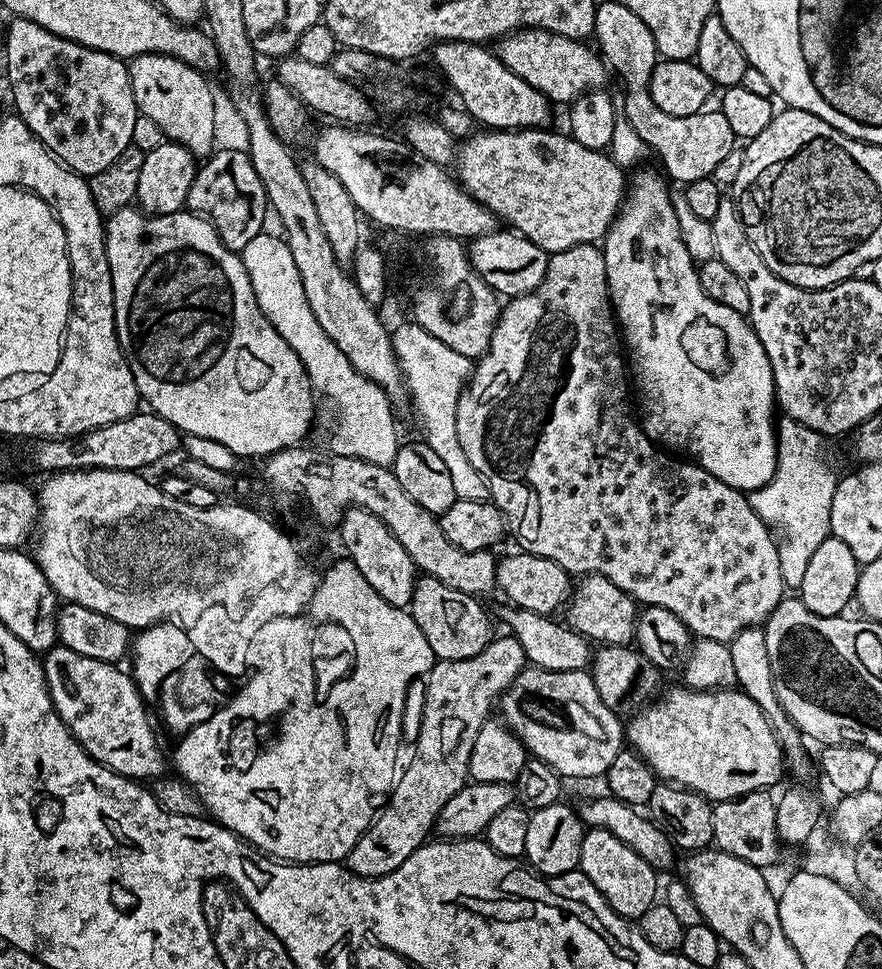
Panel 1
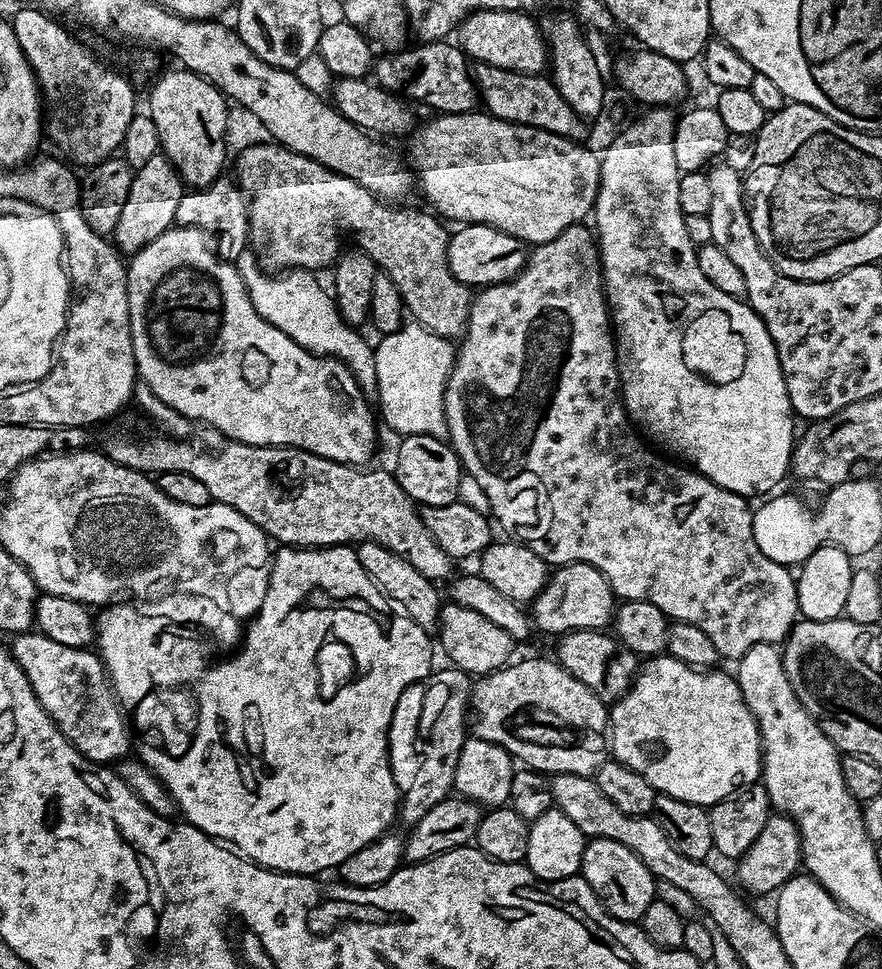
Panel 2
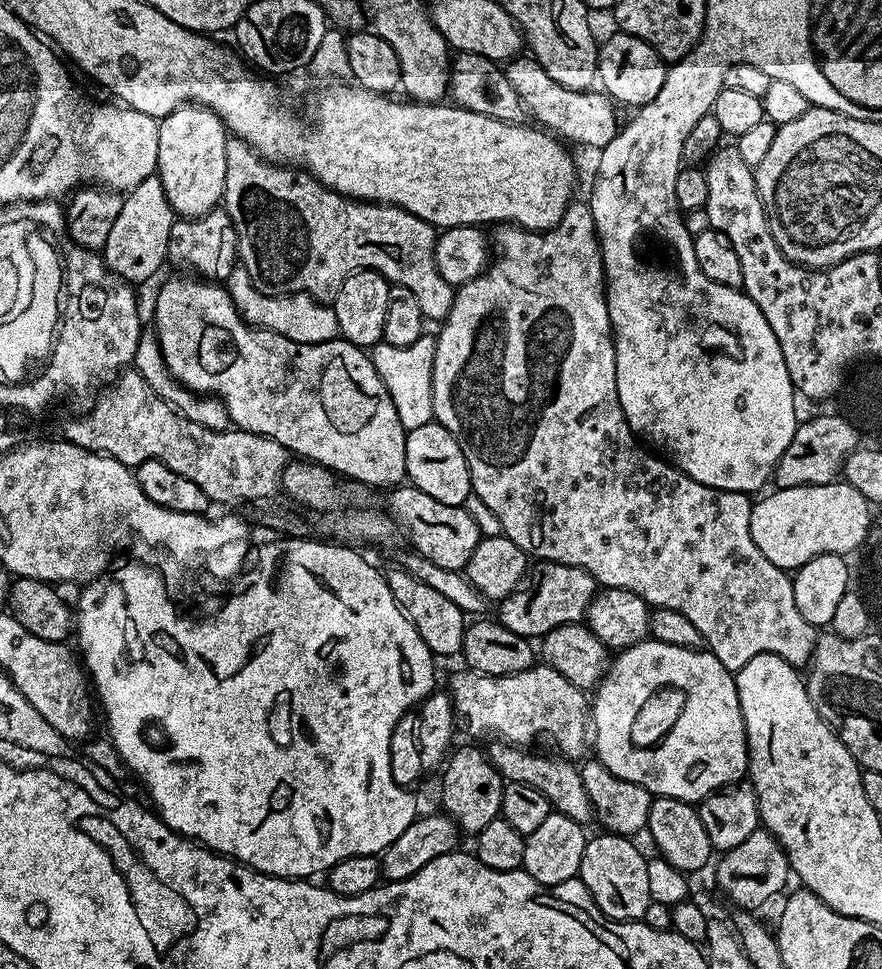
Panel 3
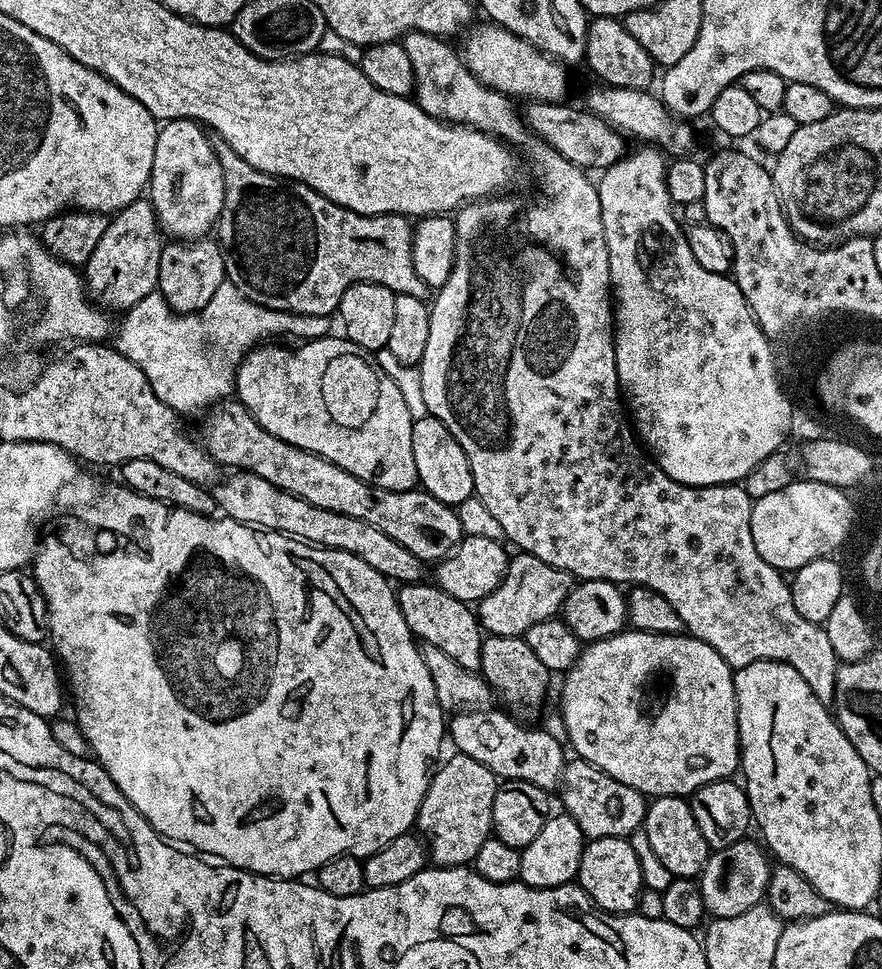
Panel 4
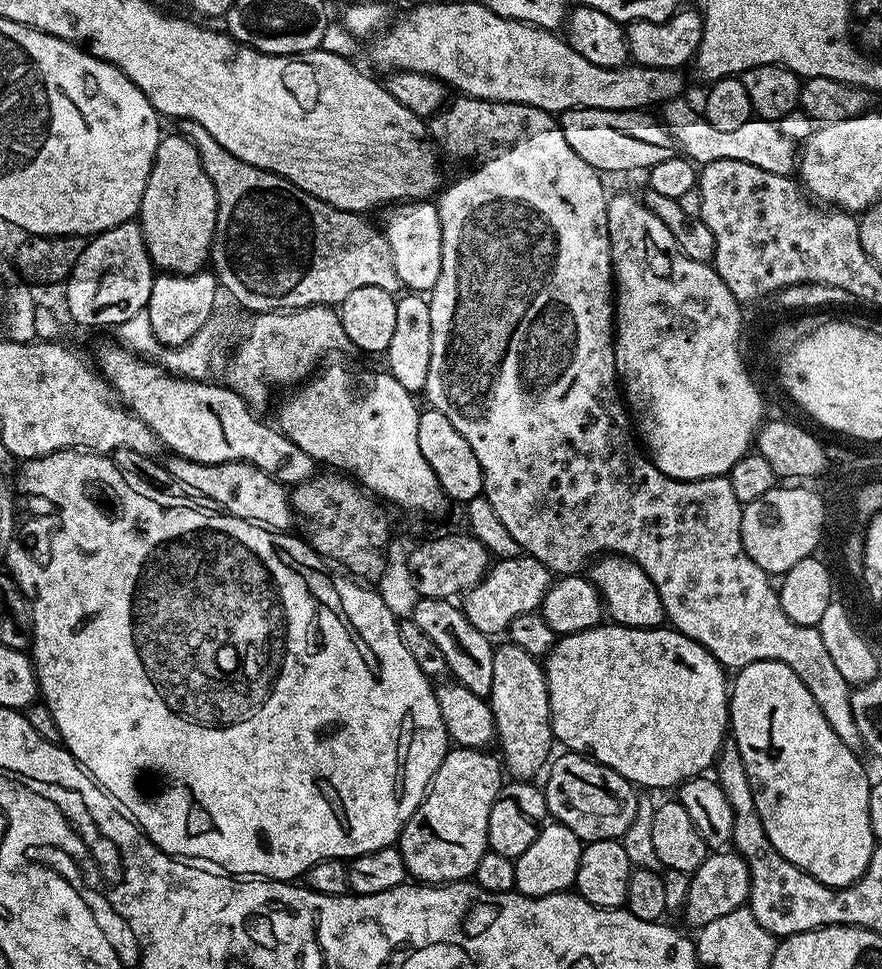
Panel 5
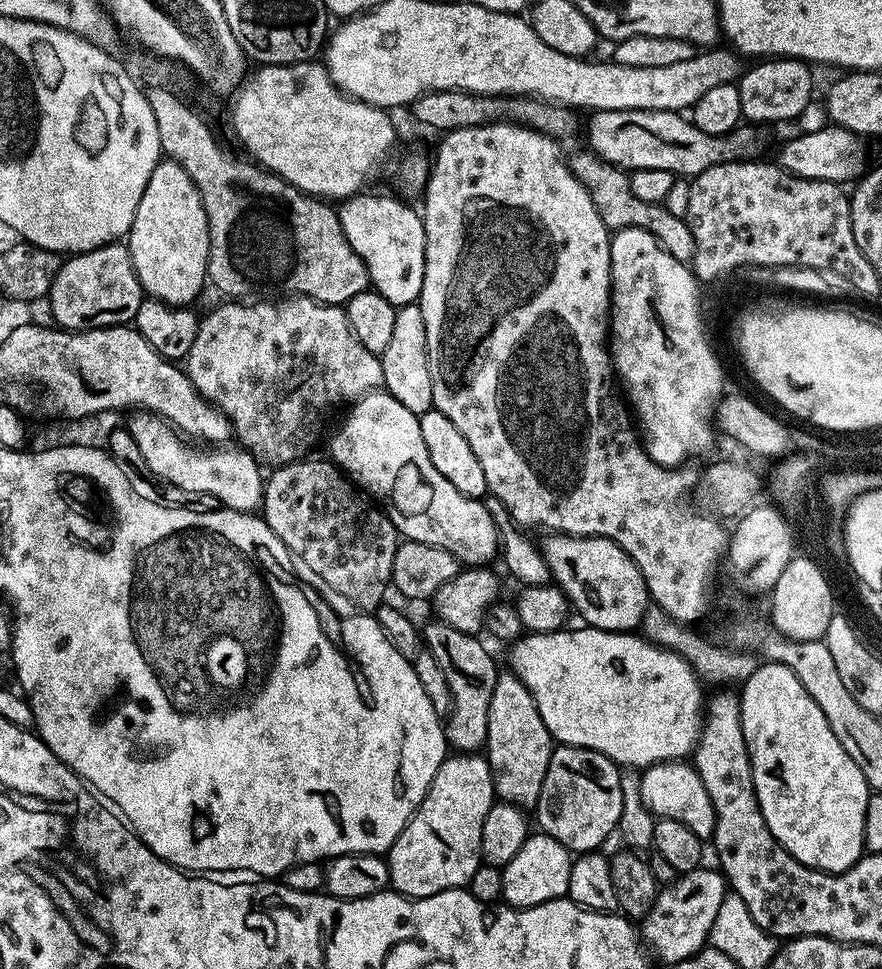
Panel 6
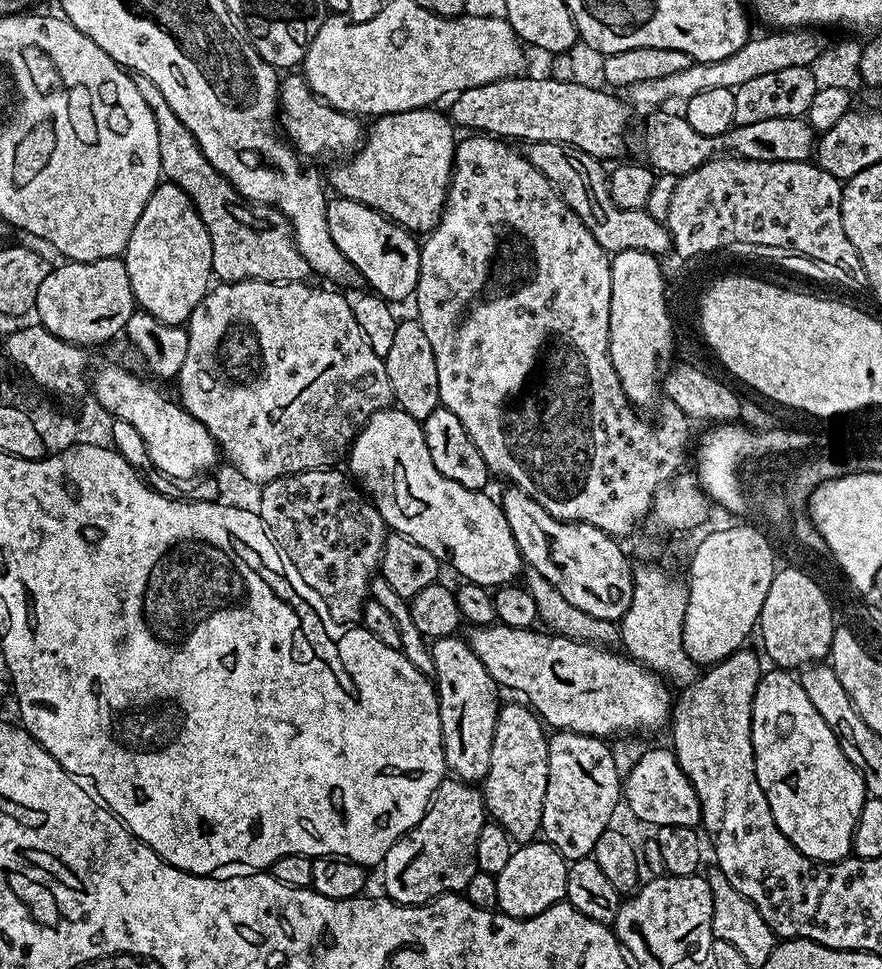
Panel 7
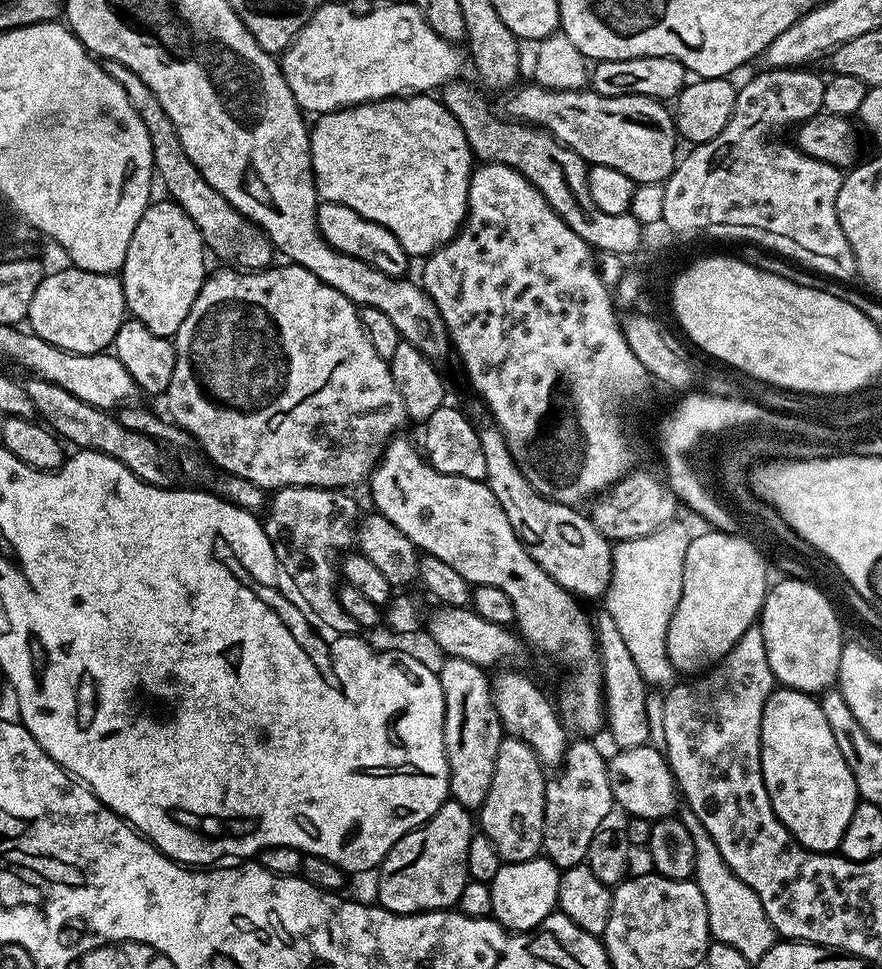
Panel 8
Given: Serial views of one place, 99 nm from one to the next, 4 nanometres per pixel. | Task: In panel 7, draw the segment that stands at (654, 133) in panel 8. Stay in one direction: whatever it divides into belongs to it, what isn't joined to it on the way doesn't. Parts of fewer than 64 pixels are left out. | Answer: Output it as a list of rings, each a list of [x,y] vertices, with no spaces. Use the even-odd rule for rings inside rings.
[[[517,74],[515,76],[507,76],[506,78],[502,78],[501,80],[495,80],[494,82],[490,82],[489,84],[483,84],[482,86],[470,86],[466,90],[462,90],[461,92],[455,93],[451,97],[450,103],[452,103],[452,112],[450,111],[450,119],[453,125],[459,126],[464,130],[475,130],[480,134],[487,134],[490,136],[495,136],[497,138],[503,138],[509,142],[520,142],[516,140],[524,140],[523,142],[558,142],[559,144],[569,144],[570,146],[574,146],[578,150],[582,150],[586,154],[590,154],[595,160],[601,162],[609,162],[608,160],[615,161],[617,158],[615,156],[620,156],[624,152],[624,135],[628,132],[628,108],[629,105],[625,103],[623,99],[619,100],[616,95],[611,91],[605,90],[603,87],[600,88],[591,88],[588,84],[576,84],[577,81],[575,79],[571,80],[557,80],[555,78],[547,78],[548,80],[539,80],[536,76],[524,76],[525,74]]]

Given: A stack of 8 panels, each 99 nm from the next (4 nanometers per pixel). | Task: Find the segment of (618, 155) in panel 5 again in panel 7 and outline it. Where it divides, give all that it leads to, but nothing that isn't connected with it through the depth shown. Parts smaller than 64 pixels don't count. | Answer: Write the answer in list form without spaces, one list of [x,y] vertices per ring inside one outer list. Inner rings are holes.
[[[656,110],[644,124],[644,152],[647,163],[651,165],[657,173],[668,172],[677,178],[684,176],[687,172],[692,172],[698,166],[702,166],[707,160],[725,156],[738,156],[741,160],[757,160],[758,162],[798,162],[808,160],[813,155],[814,145],[818,139],[818,133],[804,116],[767,116],[758,122],[749,124],[736,124],[728,128],[717,136],[707,136],[698,134],[690,122],[684,120],[683,115],[668,110]]]

